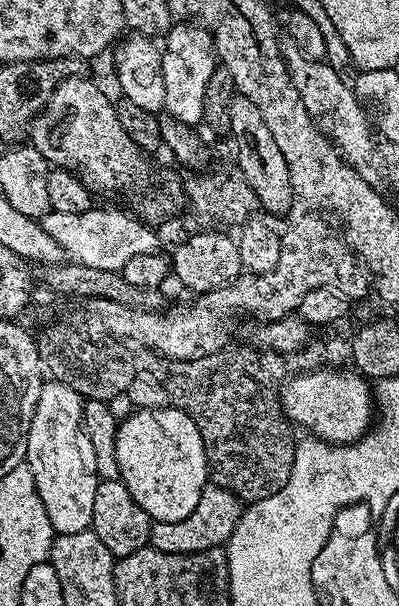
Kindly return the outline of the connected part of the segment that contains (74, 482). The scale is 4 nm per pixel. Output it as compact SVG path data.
M49 379L41 387L38 406L30 422L26 463L34 474L34 486L38 490L38 498L42 498L42 506L46 506L46 518L50 518L52 531L56 534L87 532L91 529L94 518L94 494L98 494L101 478L96 472L98 462L94 458L94 446L90 446L90 438L84 429L83 418L84 400L74 390L70 390L70 386Z

